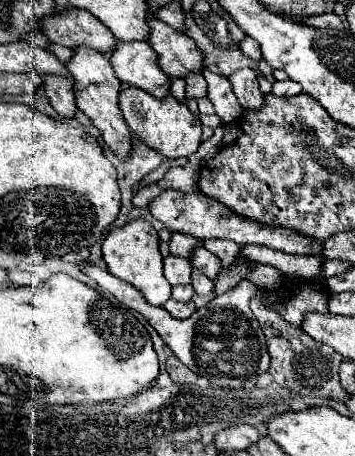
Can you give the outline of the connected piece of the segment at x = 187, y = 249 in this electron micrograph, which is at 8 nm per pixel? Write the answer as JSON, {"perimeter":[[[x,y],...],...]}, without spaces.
{"perimeter":[[[174,232],[172,238],[170,238],[170,252],[172,252],[174,256],[186,258],[188,262],[192,262],[192,254],[194,254],[194,250],[196,250],[198,246],[202,246],[202,240],[194,238],[194,236],[186,236],[186,234]]]}

